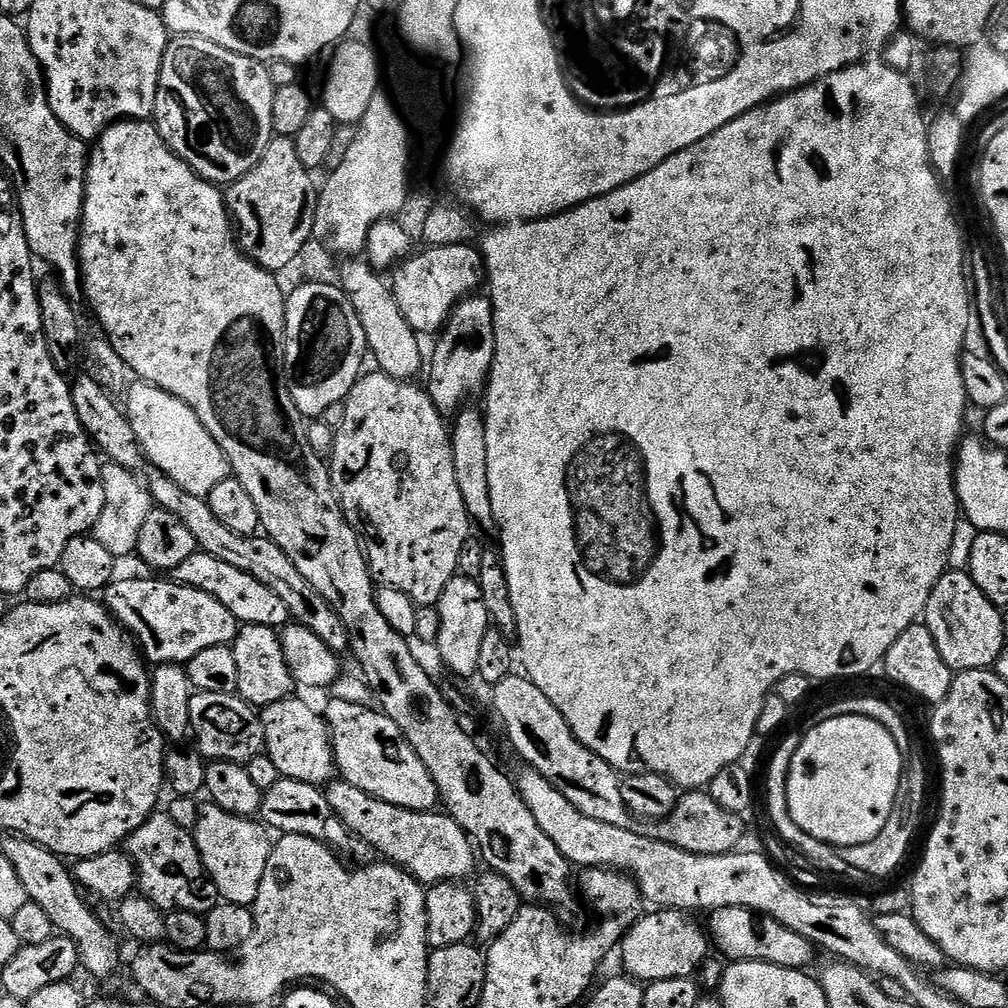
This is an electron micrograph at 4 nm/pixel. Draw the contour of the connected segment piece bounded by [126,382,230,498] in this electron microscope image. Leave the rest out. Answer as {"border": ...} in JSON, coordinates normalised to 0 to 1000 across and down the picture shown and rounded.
{"border":[[[142,379],[132,380],[126,386],[126,393],[126,415],[146,459],[152,465],[167,471],[188,491],[201,494],[208,490],[208,486],[212,486],[212,482],[216,482],[216,478],[227,475],[228,465],[222,447],[216,438],[212,438],[204,423],[200,423],[196,411],[192,411],[188,401],[173,395],[173,391],[157,383]]]}

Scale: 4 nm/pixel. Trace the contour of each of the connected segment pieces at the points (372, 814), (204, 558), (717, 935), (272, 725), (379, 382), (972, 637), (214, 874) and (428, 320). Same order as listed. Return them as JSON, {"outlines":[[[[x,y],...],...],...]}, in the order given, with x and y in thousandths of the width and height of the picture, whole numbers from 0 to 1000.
{"outlines":[[[[336,772],[330,773],[323,785],[329,806],[336,813],[343,815],[343,819],[351,823],[355,831],[362,833],[374,850],[401,862],[418,877],[428,879],[460,875],[464,868],[469,868],[468,860],[474,857],[469,834],[464,832],[458,819],[454,819],[447,809],[436,810],[433,804],[412,806],[387,800],[387,796],[379,796],[363,788],[363,784],[355,784],[355,780],[347,780]]],[[[199,546],[188,550],[188,554],[181,558],[181,562],[171,564],[169,571],[176,579],[200,585],[200,589],[208,589],[208,593],[216,593],[216,597],[220,597],[220,601],[224,601],[224,605],[228,605],[228,609],[232,609],[232,613],[237,615],[239,620],[268,621],[278,625],[287,618],[284,597],[280,597],[280,593],[276,593],[276,589],[272,589],[268,581],[260,581],[256,573],[243,569],[233,562],[227,562],[225,558],[219,558],[218,555],[212,554],[212,550],[204,550]]],[[[720,899],[710,901],[701,910],[700,924],[705,936],[719,948],[719,953],[727,952],[751,952],[752,954],[764,954],[768,958],[780,958],[795,962],[805,961],[806,951],[812,947],[809,937],[805,937],[796,927],[788,927],[776,915],[772,915],[763,909],[753,909],[745,905],[743,901],[732,899]]],[[[294,693],[272,696],[257,707],[262,721],[261,745],[268,752],[268,756],[276,760],[279,771],[292,772],[296,776],[314,780],[324,779],[334,769],[325,715],[316,705],[313,706],[304,695]]],[[[376,367],[367,369],[358,372],[352,383],[349,384],[349,389],[344,397],[341,398],[343,415],[337,424],[332,426],[333,438],[329,440],[329,456],[327,452],[329,481],[333,484],[343,514],[359,533],[359,543],[365,553],[365,564],[368,565],[372,578],[382,583],[399,585],[399,589],[407,589],[407,593],[415,601],[432,601],[438,593],[438,585],[442,585],[442,577],[446,577],[448,572],[453,570],[458,542],[466,533],[464,507],[458,498],[458,489],[454,487],[454,477],[450,475],[450,450],[448,449],[446,425],[441,414],[437,412],[431,399],[425,394],[424,388],[418,382],[416,385],[416,380],[407,377],[393,377]]],[[[939,566],[937,572],[927,581],[923,589],[923,597],[915,612],[923,629],[927,629],[927,637],[931,637],[931,649],[948,667],[983,664],[998,642],[998,628],[994,625],[997,608],[988,603],[970,585],[959,566]]],[[[206,796],[196,808],[192,828],[196,847],[206,870],[218,885],[218,893],[228,897],[253,898],[256,879],[260,879],[260,867],[264,867],[264,855],[268,855],[272,840],[267,822],[253,813],[233,810]]],[[[457,240],[422,245],[422,250],[414,249],[405,254],[388,271],[387,285],[395,300],[395,308],[399,308],[399,315],[403,315],[405,322],[414,331],[436,330],[444,320],[444,313],[452,307],[452,303],[460,295],[477,289],[482,278],[480,251],[475,245],[468,243],[467,246],[466,243]]]]}

